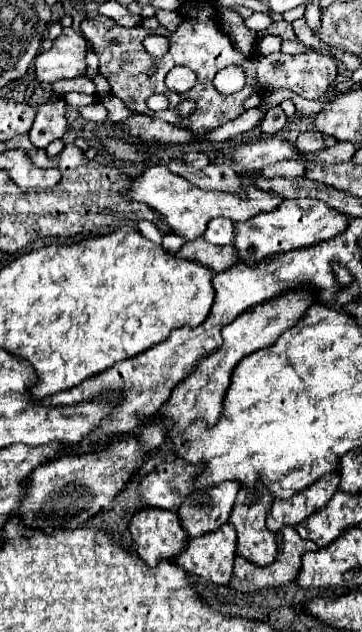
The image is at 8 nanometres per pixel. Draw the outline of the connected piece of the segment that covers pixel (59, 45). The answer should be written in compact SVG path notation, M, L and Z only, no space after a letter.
M64 28L62 34L54 40L52 48L36 56L36 78L44 84L54 84L56 80L84 76L86 52L86 38L74 28Z

